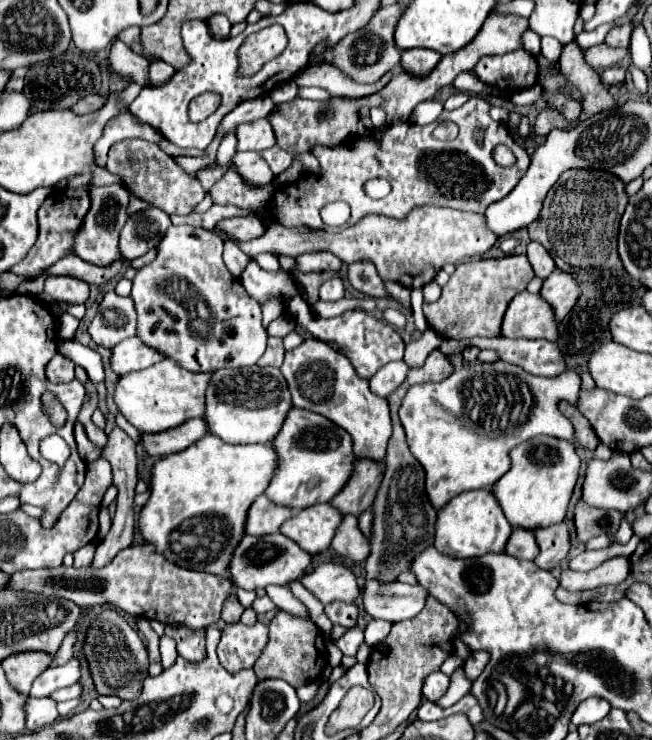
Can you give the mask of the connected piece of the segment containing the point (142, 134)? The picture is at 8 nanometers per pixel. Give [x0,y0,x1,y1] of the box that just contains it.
[96,114,162,166]

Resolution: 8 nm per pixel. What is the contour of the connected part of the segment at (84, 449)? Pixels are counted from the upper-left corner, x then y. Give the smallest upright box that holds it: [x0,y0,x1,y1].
[74,422,102,464]

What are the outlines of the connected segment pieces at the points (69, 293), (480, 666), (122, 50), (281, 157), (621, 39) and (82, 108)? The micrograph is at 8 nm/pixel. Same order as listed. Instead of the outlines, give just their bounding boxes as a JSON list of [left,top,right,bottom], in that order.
[[38,276,88,304],[464,650,490,680],[110,40,150,86],[258,144,293,176],[604,24,632,48],[72,94,108,114]]

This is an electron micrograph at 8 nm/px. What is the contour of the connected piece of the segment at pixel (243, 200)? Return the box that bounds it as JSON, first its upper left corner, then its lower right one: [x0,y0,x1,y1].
[210,170,274,212]

